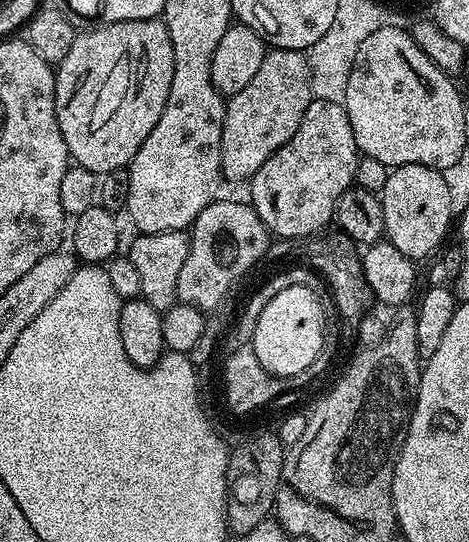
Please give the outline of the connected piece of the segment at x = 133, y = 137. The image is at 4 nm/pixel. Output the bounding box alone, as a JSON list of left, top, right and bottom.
[54,17,173,177]

